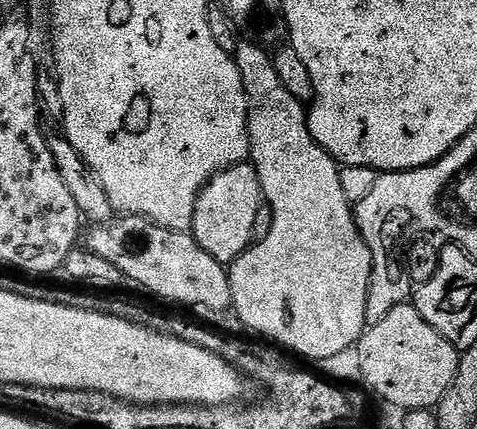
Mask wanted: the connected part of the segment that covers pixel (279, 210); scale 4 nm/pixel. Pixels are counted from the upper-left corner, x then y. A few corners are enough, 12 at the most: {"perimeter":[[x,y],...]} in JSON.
{"perimeter":[[232,53],[274,208],[229,265],[244,327],[310,360],[368,327],[372,254],[273,55]]}

